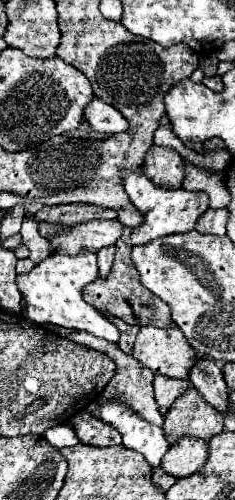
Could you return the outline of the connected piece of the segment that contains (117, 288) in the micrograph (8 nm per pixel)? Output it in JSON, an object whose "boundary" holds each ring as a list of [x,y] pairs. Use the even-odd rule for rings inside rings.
{"boundary":[[[119,240],[115,244],[117,252],[115,252],[115,262],[113,262],[113,268],[109,272],[107,278],[99,276],[97,280],[93,280],[91,284],[87,284],[83,288],[83,298],[95,306],[99,312],[113,312],[113,316],[125,320],[127,324],[139,324],[139,326],[155,326],[155,328],[171,328],[173,326],[173,320],[171,320],[171,312],[169,312],[169,306],[153,296],[153,292],[149,292],[139,276],[137,276],[137,268],[135,264],[131,262],[131,246],[123,240]]]}

